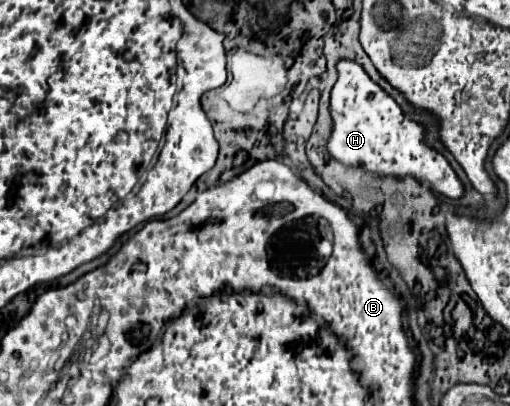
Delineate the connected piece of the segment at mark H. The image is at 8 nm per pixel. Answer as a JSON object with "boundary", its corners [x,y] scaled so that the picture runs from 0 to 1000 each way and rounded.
{"boundary":[[[669,148],[661,172],[665,197],[649,227],[649,286],[657,296],[657,325],[641,350],[645,379],[680,409],[704,404],[739,429],[771,429],[778,438],[814,433],[822,448],[869,483],[904,488],[908,458],[900,438],[861,374],[837,365],[829,350],[829,310],[818,310],[806,291],[790,286],[775,246],[759,236],[704,158]]]}

